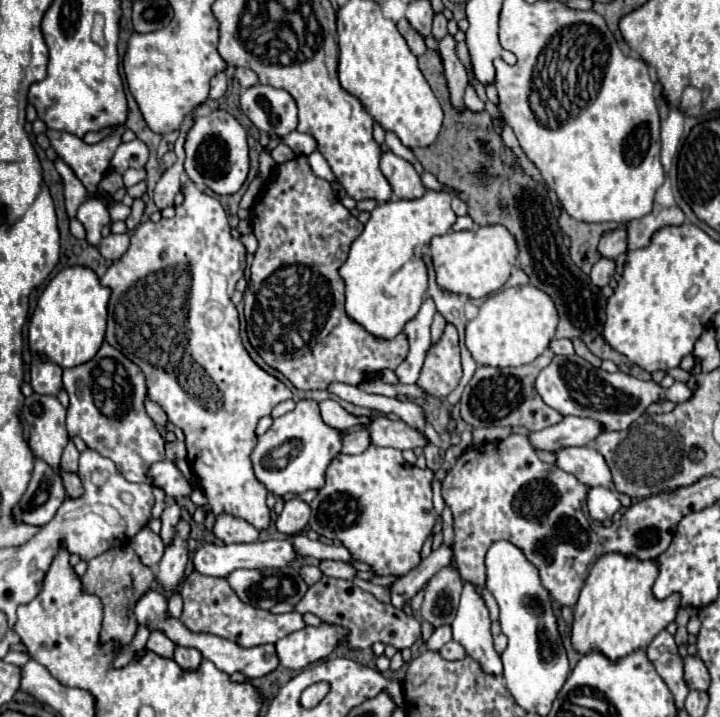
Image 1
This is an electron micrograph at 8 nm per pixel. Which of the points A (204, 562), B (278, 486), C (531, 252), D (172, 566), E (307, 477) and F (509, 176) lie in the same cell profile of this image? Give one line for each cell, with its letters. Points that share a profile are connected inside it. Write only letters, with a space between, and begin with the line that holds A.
A
B E
C F
D

